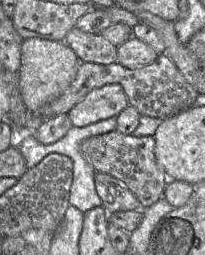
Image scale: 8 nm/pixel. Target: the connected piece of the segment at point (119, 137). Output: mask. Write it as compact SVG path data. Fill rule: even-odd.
M116 130L85 139L81 144L81 152L84 158L93 166L96 172L110 174L120 180L139 200L141 210L157 202L164 193L168 183L168 177L156 161L154 136L125 135Z

